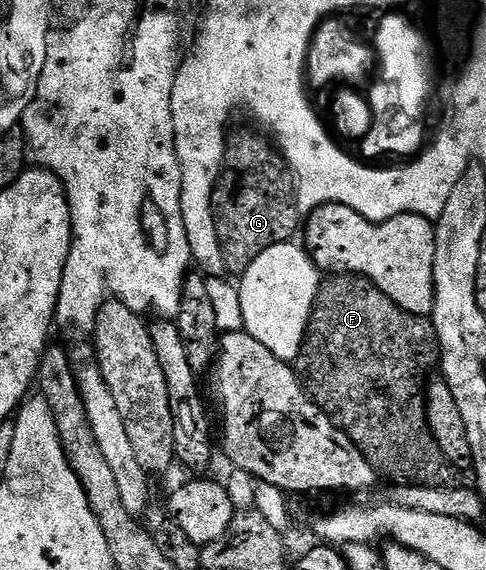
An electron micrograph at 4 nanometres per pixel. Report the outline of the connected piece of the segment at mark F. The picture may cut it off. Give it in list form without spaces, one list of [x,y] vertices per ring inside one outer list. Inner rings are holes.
[[[338,273],[322,280],[321,289],[317,292],[317,298],[309,316],[309,326],[305,332],[301,353],[297,357],[295,368],[298,374],[303,375],[305,392],[348,435],[351,443],[355,443],[355,447],[359,447],[359,451],[363,451],[363,455],[371,463],[371,467],[377,470],[382,478],[390,477],[387,478],[390,482],[399,485],[418,485],[431,488],[451,487],[458,484],[459,471],[447,459],[447,455],[443,455],[443,451],[439,451],[439,443],[435,443],[435,435],[431,435],[431,427],[425,414],[424,392],[427,378],[430,376],[428,373],[432,369],[434,372],[438,368],[440,356],[441,344],[437,338],[437,328],[433,326],[429,317],[411,315],[407,311],[403,311],[403,307],[399,307],[394,301],[387,299],[387,295],[383,295],[383,291],[379,291],[379,287],[367,277],[361,277],[358,273]]]

